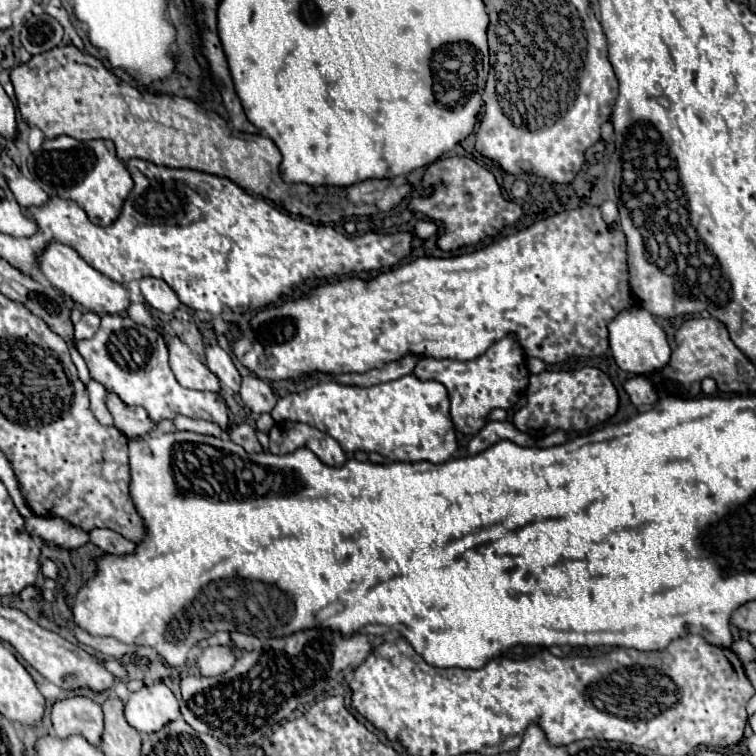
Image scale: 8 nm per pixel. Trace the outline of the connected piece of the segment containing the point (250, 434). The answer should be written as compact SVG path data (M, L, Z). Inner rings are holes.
M237 425L235 429L229 431L229 437L233 443L241 445L247 453L261 453L263 451L263 447L259 445L259 441L255 437L255 431L249 425Z

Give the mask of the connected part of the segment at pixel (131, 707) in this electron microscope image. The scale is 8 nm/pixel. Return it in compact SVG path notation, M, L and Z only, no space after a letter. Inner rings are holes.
M165 683L145 685L125 703L127 723L139 733L155 733L179 717L179 703Z

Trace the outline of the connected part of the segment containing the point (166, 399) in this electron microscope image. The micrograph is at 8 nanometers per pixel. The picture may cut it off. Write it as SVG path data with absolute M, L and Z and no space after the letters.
M103 315L99 331L91 339L79 341L77 351L85 359L95 381L117 393L127 405L141 405L151 421L159 423L163 419L173 419L175 415L185 415L213 421L227 431L227 405L223 397L211 391L185 389L177 383L169 367L167 343L159 331L137 325L127 315Z

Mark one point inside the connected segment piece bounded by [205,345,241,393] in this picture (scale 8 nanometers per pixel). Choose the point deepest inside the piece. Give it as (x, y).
(216, 359)

